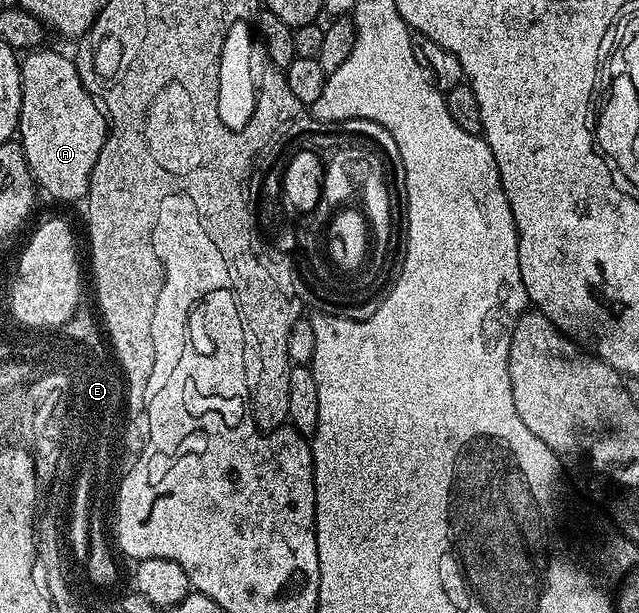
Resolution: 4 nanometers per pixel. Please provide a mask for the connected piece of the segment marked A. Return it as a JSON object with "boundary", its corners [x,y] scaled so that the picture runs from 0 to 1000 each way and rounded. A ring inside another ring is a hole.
{"boundary":[[[72,77],[42,83],[33,93],[34,165],[25,222],[53,285],[55,302],[91,326],[127,328],[141,312],[141,285],[156,258],[156,245],[169,220],[167,196],[155,165],[142,157],[131,140],[121,103],[111,93],[108,98],[106,93]]]}

